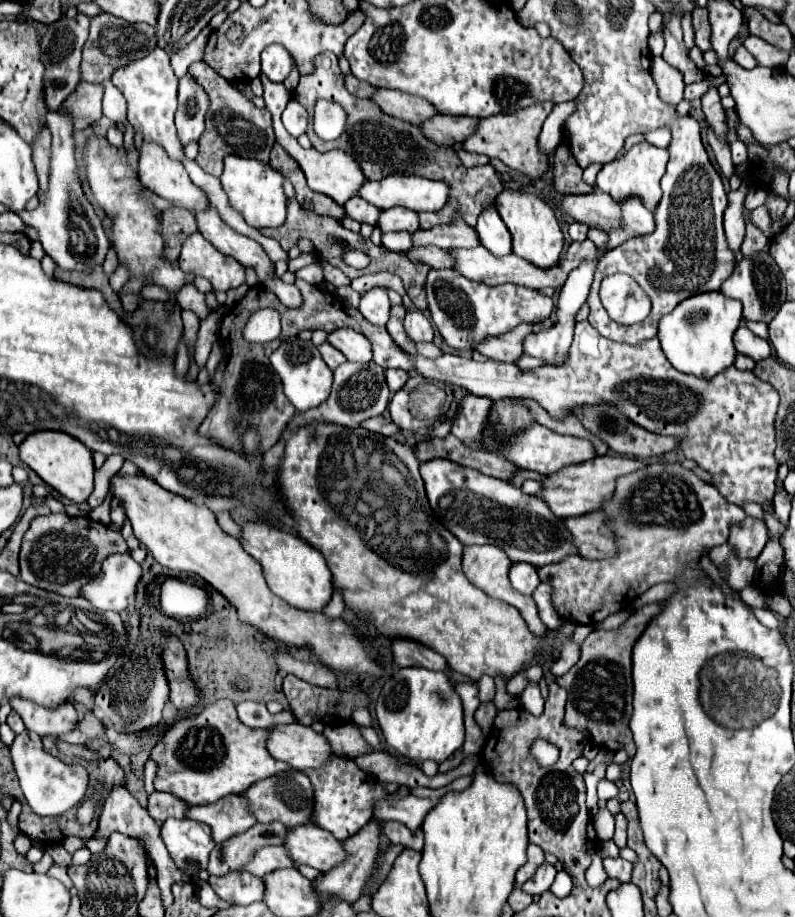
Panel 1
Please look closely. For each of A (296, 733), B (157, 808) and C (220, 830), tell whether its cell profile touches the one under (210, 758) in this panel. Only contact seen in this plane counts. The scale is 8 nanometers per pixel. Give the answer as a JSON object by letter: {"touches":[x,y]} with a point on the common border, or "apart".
{"A":{"touches":[273,756]},"B":{"touches":[174,795]},"C":{"touches":[216,801]}}

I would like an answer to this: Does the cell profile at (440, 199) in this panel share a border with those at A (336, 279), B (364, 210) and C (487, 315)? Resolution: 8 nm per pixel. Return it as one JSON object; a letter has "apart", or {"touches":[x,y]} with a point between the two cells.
{"A":"apart","B":{"touches":[369,202]},"C":"apart"}

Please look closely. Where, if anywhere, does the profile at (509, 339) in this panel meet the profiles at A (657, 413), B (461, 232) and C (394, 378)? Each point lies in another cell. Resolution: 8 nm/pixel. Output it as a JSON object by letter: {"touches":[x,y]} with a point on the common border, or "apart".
{"A":{"touches":[500,361]},"B":"apart","C":"apart"}

